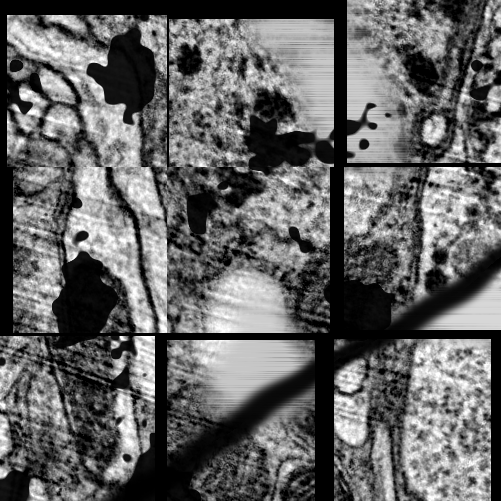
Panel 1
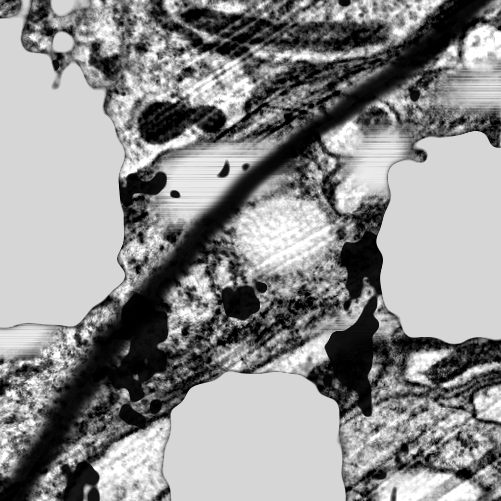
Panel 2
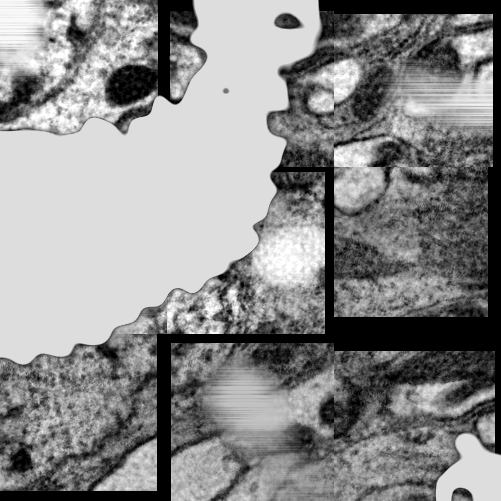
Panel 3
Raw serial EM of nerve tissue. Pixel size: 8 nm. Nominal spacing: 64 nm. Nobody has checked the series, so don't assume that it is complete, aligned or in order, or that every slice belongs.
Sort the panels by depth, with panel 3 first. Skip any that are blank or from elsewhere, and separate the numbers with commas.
3, 2, 1

